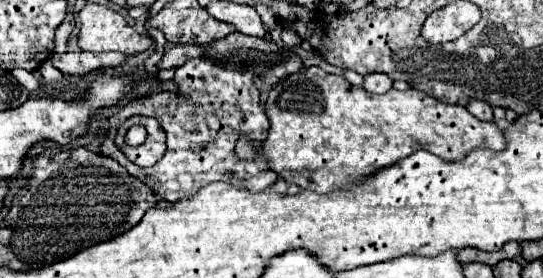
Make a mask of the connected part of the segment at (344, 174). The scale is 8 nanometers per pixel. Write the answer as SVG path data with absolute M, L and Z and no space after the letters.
M309 67L299 73L293 73L273 85L269 99L265 103L265 115L269 119L267 139L257 143L249 141L245 133L239 135L235 153L241 159L255 159L261 155L265 163L279 173L287 183L295 183L301 189L311 189L317 193L329 193L335 189L347 189L351 181L363 179L373 171L397 163L401 157L411 155L417 149L427 149L445 161L457 161L465 157L471 149L487 147L501 151L505 149L503 131L495 123L479 121L461 105L447 105L419 89L397 91L389 89L387 93L365 93L363 87L351 85L341 75L325 73L319 67Z

